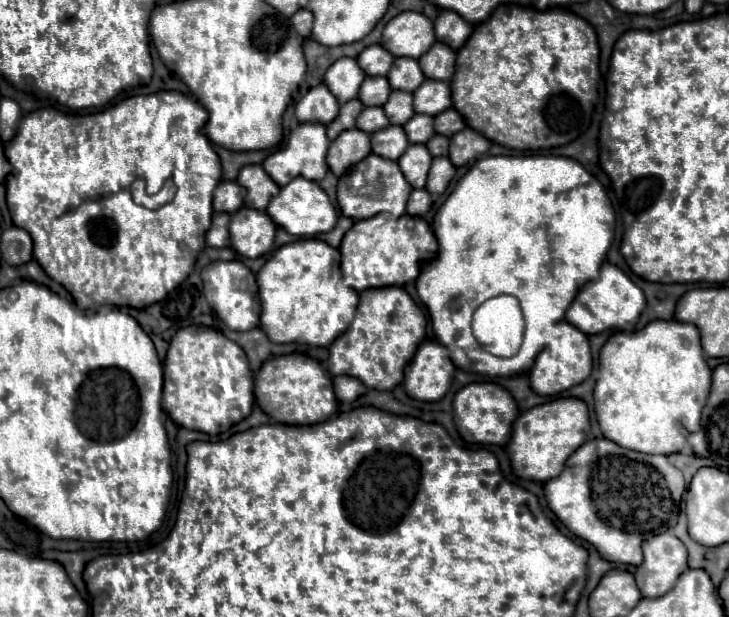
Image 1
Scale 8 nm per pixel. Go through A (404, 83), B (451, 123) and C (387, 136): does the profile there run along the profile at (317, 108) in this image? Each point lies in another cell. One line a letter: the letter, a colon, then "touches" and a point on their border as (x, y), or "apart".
A: apart
B: apart
C: apart

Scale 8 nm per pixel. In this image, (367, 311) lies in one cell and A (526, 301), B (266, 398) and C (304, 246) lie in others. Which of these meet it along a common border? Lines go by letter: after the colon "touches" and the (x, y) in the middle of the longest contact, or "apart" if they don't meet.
A: touches (424, 310)
B: touches (327, 371)
C: touches (349, 323)

